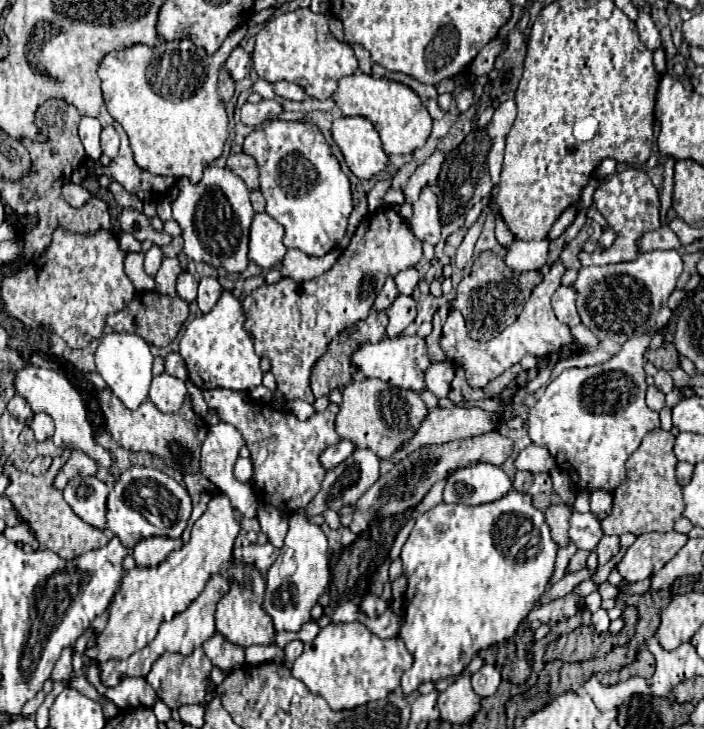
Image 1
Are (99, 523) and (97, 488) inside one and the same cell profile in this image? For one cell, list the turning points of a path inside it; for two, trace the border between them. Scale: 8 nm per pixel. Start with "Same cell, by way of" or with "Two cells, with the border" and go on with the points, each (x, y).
Same cell, by way of (92, 514), (96, 499)

